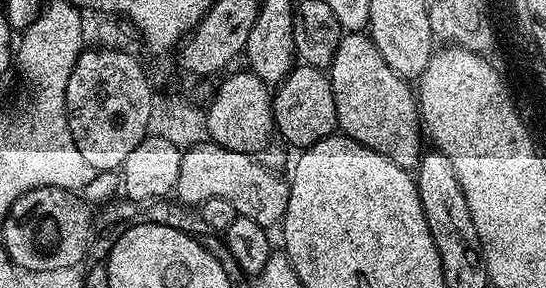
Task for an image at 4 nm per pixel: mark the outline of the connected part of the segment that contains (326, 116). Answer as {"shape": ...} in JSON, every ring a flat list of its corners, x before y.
{"shape":[[296,64,290,75,279,82,273,93,271,110,280,138,288,146,296,145,296,150,299,151,332,136,339,129,337,103,333,99,330,76,324,70,314,69,311,65]]}

